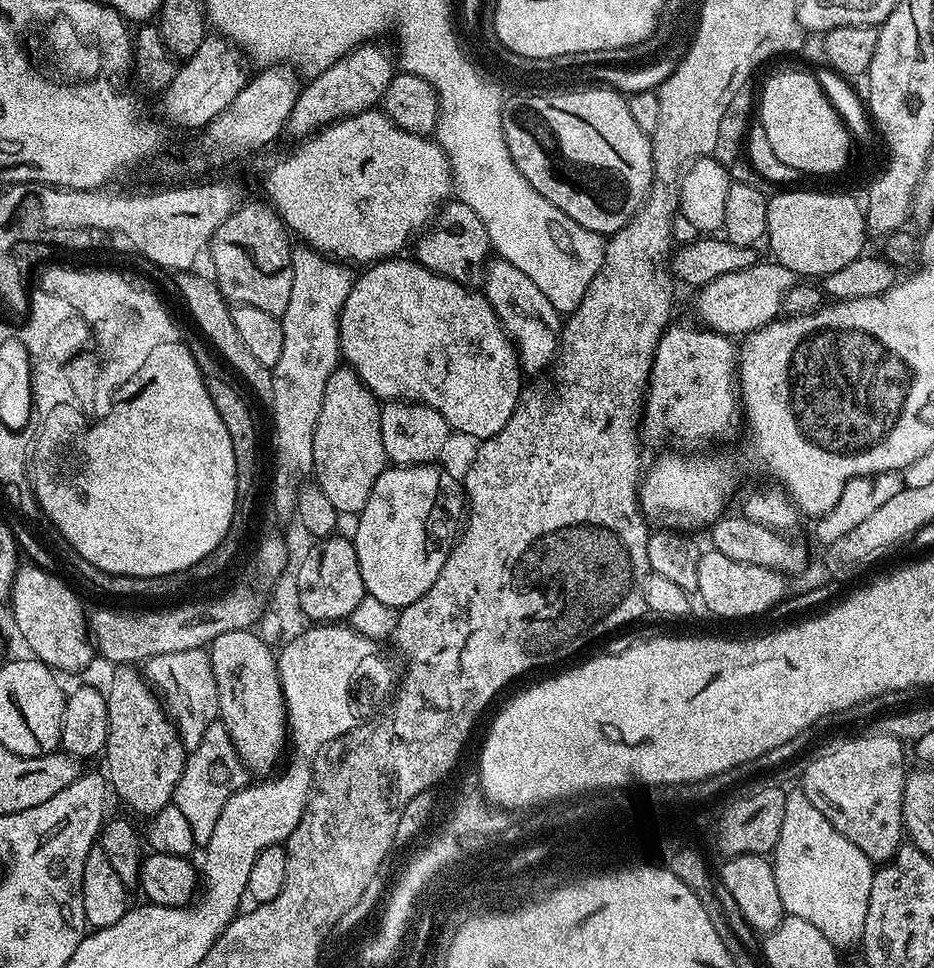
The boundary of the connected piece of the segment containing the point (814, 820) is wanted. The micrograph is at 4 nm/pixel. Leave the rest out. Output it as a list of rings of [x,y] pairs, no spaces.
[[[802,790],[789,791],[786,795],[786,815],[782,818],[782,834],[776,843],[774,867],[778,894],[787,915],[806,918],[806,922],[822,930],[822,934],[826,934],[837,946],[852,944],[855,940],[857,943],[858,935],[866,922],[866,906],[870,902],[873,861],[868,860],[866,854],[862,854],[862,850],[858,850],[858,846],[850,842],[850,838],[843,836],[832,825]]]

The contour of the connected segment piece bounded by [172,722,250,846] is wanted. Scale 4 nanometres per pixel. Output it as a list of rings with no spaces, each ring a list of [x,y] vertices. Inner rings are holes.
[[[219,722],[210,725],[202,742],[187,753],[182,778],[178,778],[178,786],[172,795],[172,803],[182,810],[186,822],[190,822],[190,830],[194,834],[197,845],[210,842],[210,834],[214,834],[214,825],[222,815],[222,806],[230,802],[234,793],[240,792],[249,783],[250,773],[245,768],[226,726]]]

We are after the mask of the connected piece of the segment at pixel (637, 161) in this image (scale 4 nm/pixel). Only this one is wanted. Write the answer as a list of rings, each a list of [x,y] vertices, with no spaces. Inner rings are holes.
[[[607,86],[583,90],[562,90],[557,99],[548,100],[536,94],[512,96],[504,100],[502,134],[510,150],[514,166],[546,198],[554,202],[562,214],[574,218],[578,226],[599,232],[607,238],[622,230],[632,215],[644,205],[652,188],[652,142],[649,133],[634,123],[627,99]]]

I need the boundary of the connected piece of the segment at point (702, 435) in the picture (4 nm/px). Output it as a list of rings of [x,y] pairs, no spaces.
[[[676,324],[665,328],[658,342],[656,357],[650,370],[648,391],[642,413],[642,440],[652,448],[671,446],[676,450],[700,450],[711,440],[728,440],[742,424],[742,405],[738,395],[738,348],[733,337],[703,326],[691,328]]]

